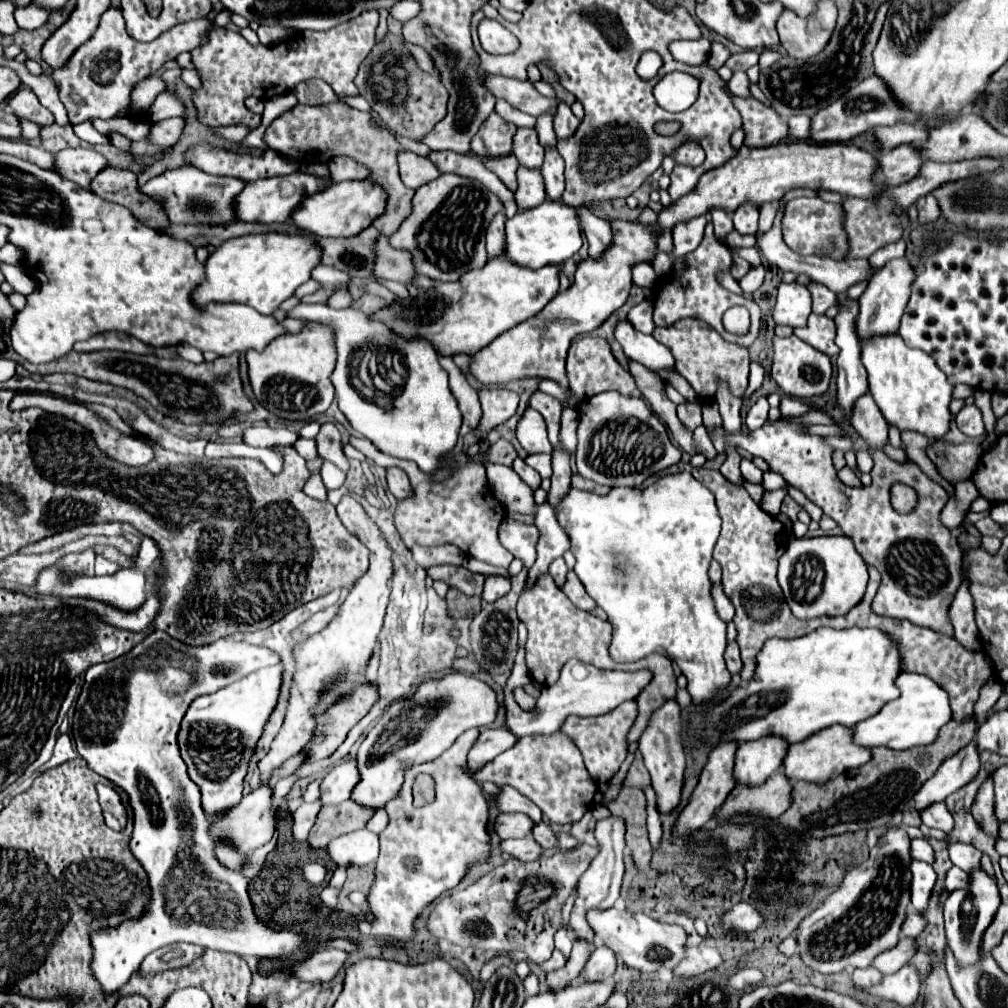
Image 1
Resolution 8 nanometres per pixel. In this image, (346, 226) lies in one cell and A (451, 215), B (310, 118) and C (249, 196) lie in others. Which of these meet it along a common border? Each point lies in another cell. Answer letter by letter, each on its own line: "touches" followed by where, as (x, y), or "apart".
A: apart
B: touches (385, 200)
C: touches (305, 197)

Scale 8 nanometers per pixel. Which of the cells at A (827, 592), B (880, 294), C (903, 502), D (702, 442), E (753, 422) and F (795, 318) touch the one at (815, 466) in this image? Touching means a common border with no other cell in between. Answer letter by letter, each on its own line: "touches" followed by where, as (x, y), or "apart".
A: touches (855, 548)
B: apart
C: touches (909, 487)
D: touches (713, 445)
E: touches (760, 427)
F: apart

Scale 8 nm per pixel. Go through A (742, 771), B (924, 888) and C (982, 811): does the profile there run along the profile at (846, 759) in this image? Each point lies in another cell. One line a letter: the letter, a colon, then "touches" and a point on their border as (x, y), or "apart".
A: touches (784, 756)
B: apart
C: apart

